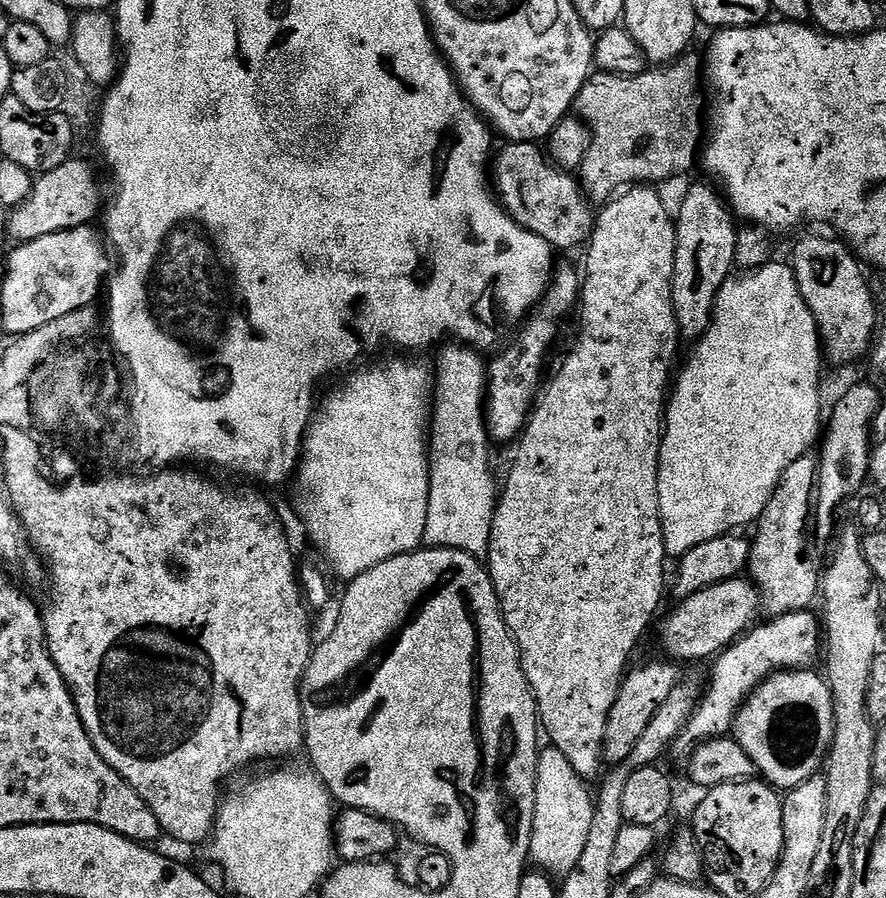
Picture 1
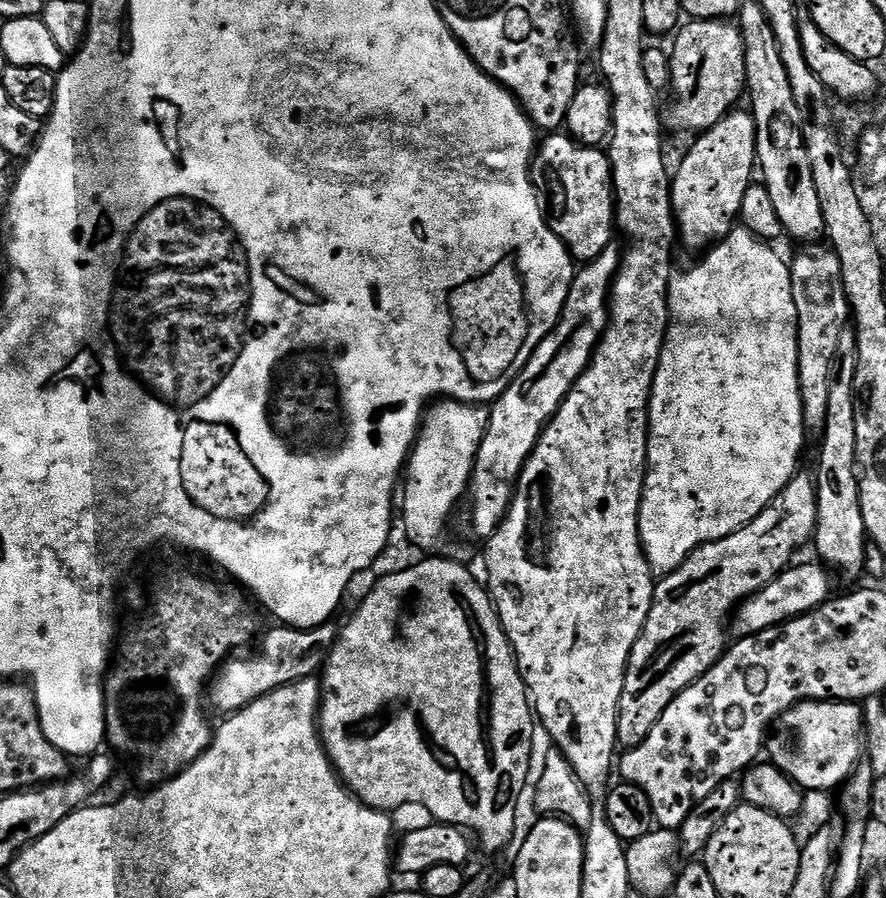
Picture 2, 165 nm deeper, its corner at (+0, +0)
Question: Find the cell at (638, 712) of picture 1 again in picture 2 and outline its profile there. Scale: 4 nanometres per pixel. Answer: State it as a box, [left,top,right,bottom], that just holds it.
[616,471,818,749]

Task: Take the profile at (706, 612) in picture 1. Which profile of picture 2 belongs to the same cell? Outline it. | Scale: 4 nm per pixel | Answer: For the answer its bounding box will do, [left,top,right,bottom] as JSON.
[730,563,832,637]

